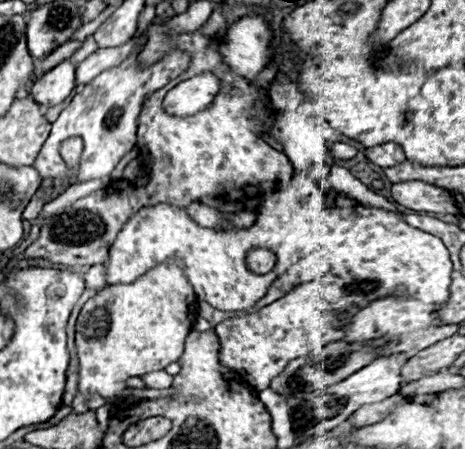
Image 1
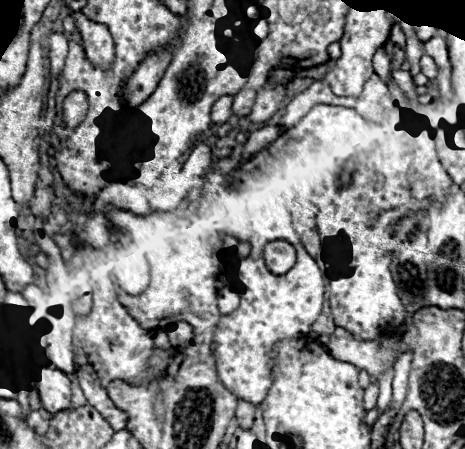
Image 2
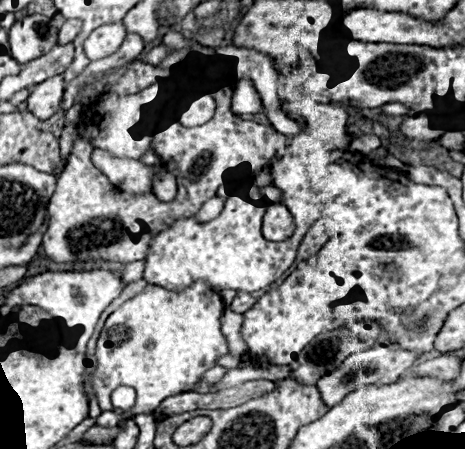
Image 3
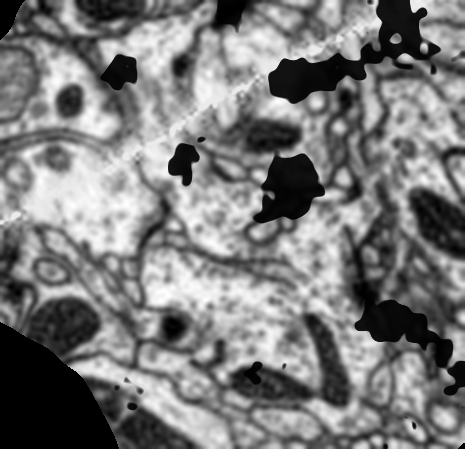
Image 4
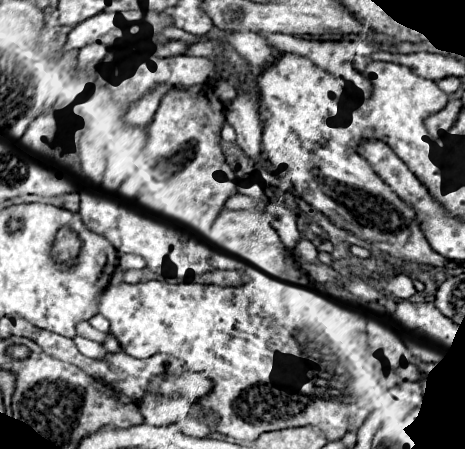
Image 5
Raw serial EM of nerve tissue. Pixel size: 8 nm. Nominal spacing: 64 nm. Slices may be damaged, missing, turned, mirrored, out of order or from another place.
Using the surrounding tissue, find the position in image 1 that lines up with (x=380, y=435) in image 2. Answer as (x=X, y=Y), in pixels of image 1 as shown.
(x=134, y=404)

